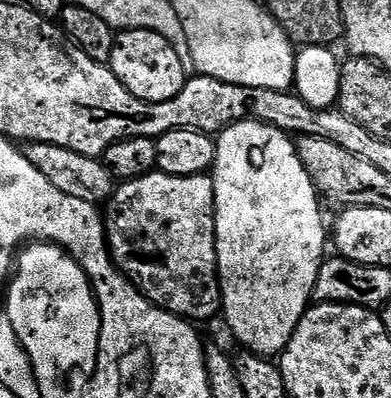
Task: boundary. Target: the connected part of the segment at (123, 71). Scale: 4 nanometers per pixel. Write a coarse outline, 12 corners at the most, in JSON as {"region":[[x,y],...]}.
{"region":[[157,33],[115,36],[111,72],[150,103],[177,97],[189,71]]}

